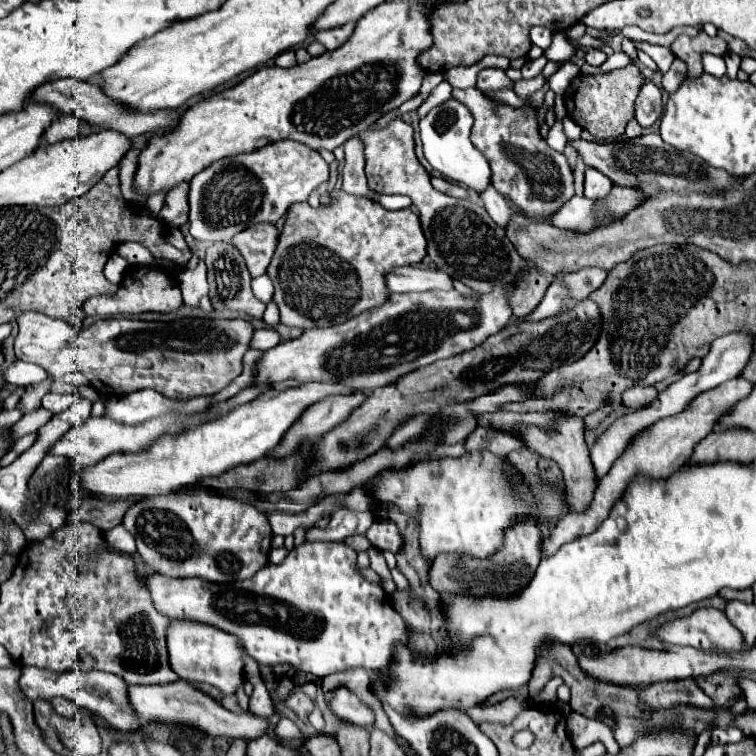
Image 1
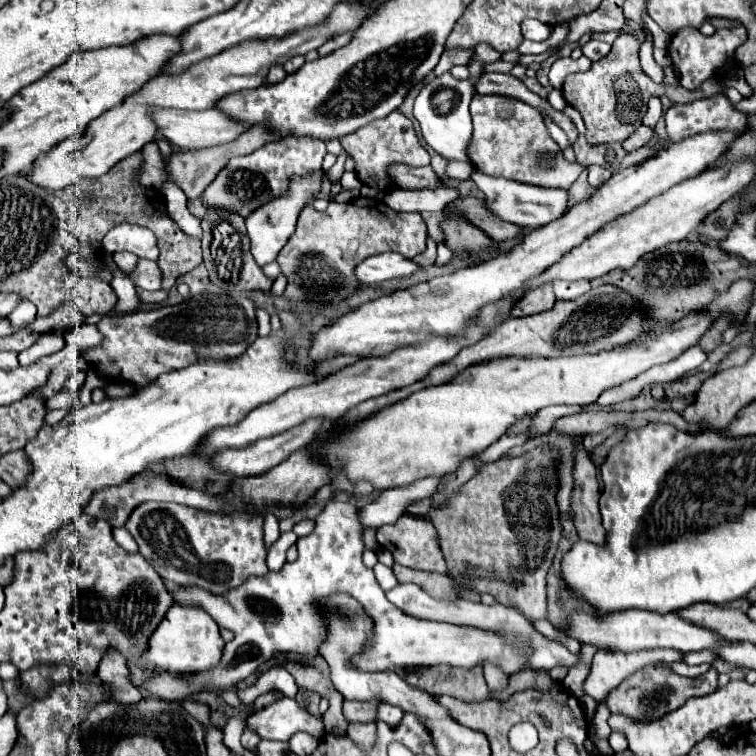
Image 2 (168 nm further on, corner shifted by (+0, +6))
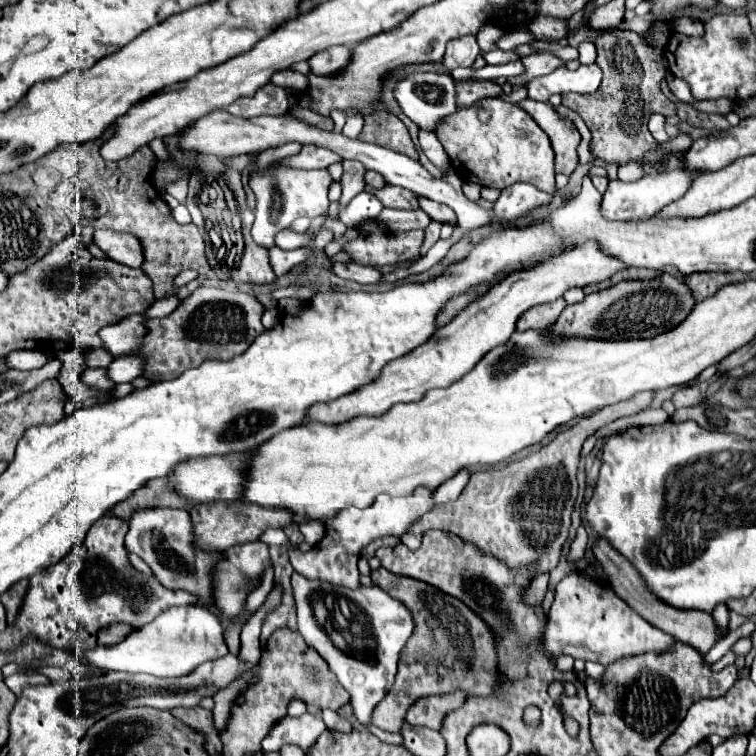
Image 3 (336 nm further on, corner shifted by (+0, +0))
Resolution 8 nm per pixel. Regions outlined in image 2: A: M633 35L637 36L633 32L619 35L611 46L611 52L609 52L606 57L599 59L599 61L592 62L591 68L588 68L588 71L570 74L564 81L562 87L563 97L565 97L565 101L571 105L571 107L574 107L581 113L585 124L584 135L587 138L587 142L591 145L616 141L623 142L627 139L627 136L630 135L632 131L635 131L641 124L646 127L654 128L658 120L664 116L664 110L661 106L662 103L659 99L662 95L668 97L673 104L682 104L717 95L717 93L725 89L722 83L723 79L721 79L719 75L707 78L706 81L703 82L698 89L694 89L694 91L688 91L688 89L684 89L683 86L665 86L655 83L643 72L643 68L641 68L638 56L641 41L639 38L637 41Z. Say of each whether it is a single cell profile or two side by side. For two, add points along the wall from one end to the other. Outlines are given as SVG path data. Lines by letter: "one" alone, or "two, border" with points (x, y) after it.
A: two, border (658, 98), (654, 95), (648, 99), (647, 107), (641, 118), (642, 123)

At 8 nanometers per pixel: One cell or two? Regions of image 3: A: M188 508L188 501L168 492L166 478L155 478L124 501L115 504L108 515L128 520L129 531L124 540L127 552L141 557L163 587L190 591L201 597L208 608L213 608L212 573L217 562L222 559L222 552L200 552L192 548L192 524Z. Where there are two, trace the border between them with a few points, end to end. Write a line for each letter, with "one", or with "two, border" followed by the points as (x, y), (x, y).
A: two, border (187, 508), (142, 507), (138, 508), (129, 517), (129, 520)

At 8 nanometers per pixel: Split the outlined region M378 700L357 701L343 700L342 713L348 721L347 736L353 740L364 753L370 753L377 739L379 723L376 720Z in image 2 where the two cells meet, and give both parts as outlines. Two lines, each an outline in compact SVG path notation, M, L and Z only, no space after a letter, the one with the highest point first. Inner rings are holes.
M343 700L342 713L344 719L348 723L365 724L376 720L376 708L378 707L378 700L372 701L357 701L357 700Z
M377 721L365 724L350 723L347 736L359 746L361 751L369 754L376 743L378 726Z

